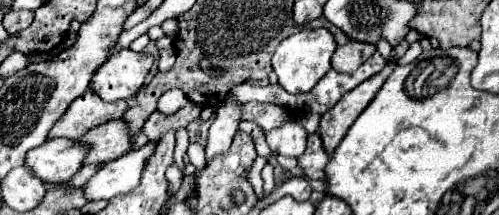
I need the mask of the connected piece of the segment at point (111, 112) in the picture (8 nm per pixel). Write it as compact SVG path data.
M86 90L80 98L72 102L72 106L68 106L68 110L64 112L64 118L60 118L56 126L52 126L52 134L48 134L48 140L52 138L76 140L84 136L88 130L104 122L110 122L112 118L120 118L124 110L126 110L124 100L108 104L108 102L102 102L92 90Z

